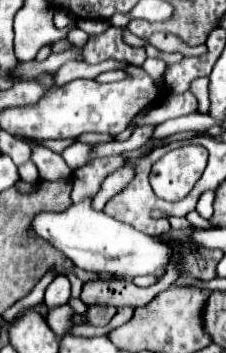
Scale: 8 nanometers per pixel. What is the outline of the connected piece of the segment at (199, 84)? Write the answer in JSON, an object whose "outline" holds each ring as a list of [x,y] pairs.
{"outline":[[[203,76],[203,78],[195,78],[191,83],[190,90],[197,98],[199,104],[199,112],[207,112],[207,106],[209,106],[209,92],[207,92],[207,86],[209,86],[209,78]]]}

